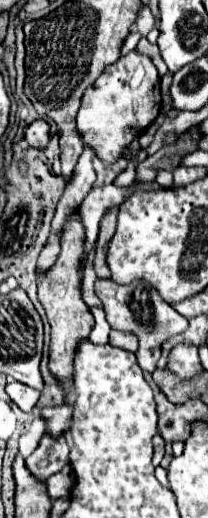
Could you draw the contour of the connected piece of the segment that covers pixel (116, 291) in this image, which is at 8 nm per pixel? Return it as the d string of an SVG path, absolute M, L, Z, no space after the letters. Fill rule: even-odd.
M98 279L96 281L96 295L102 301L102 307L106 311L106 319L112 325L112 329L134 333L138 337L138 361L144 371L154 371L164 341L168 337L182 333L188 327L188 319L182 317L174 307L170 307L154 287L148 287L148 283L130 283L126 287L114 283L112 279Z

